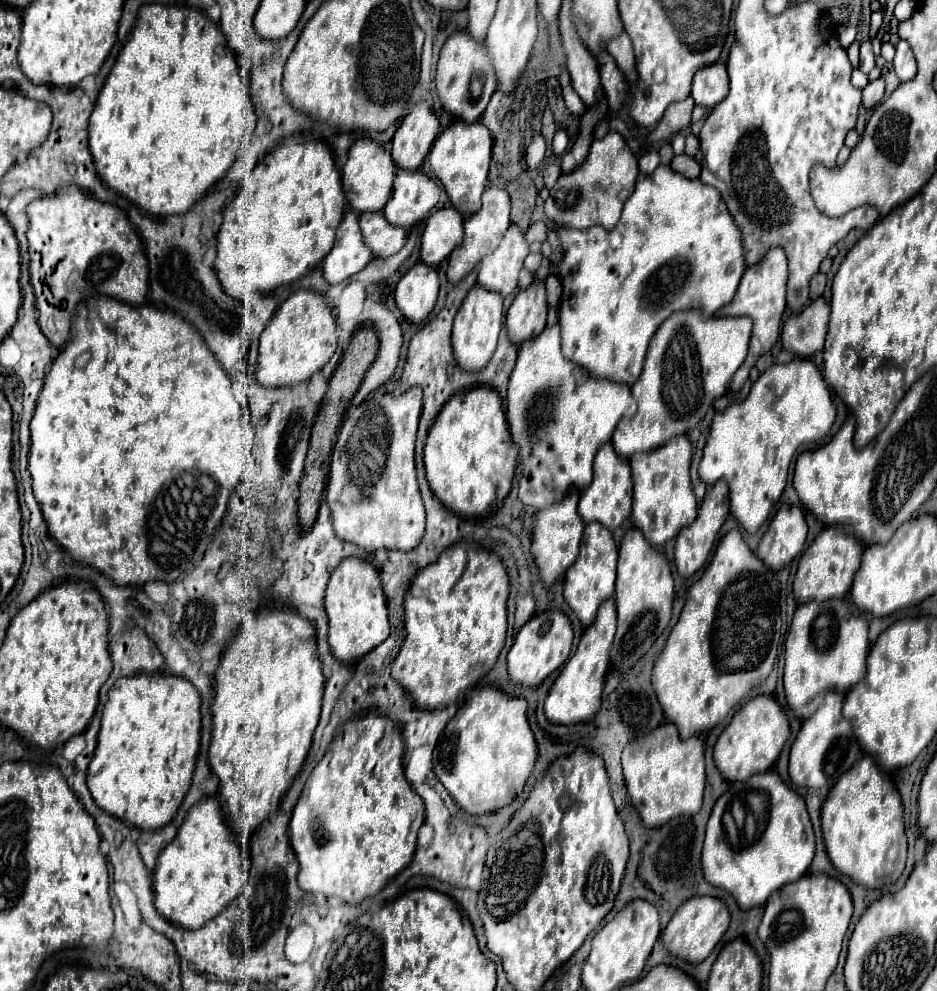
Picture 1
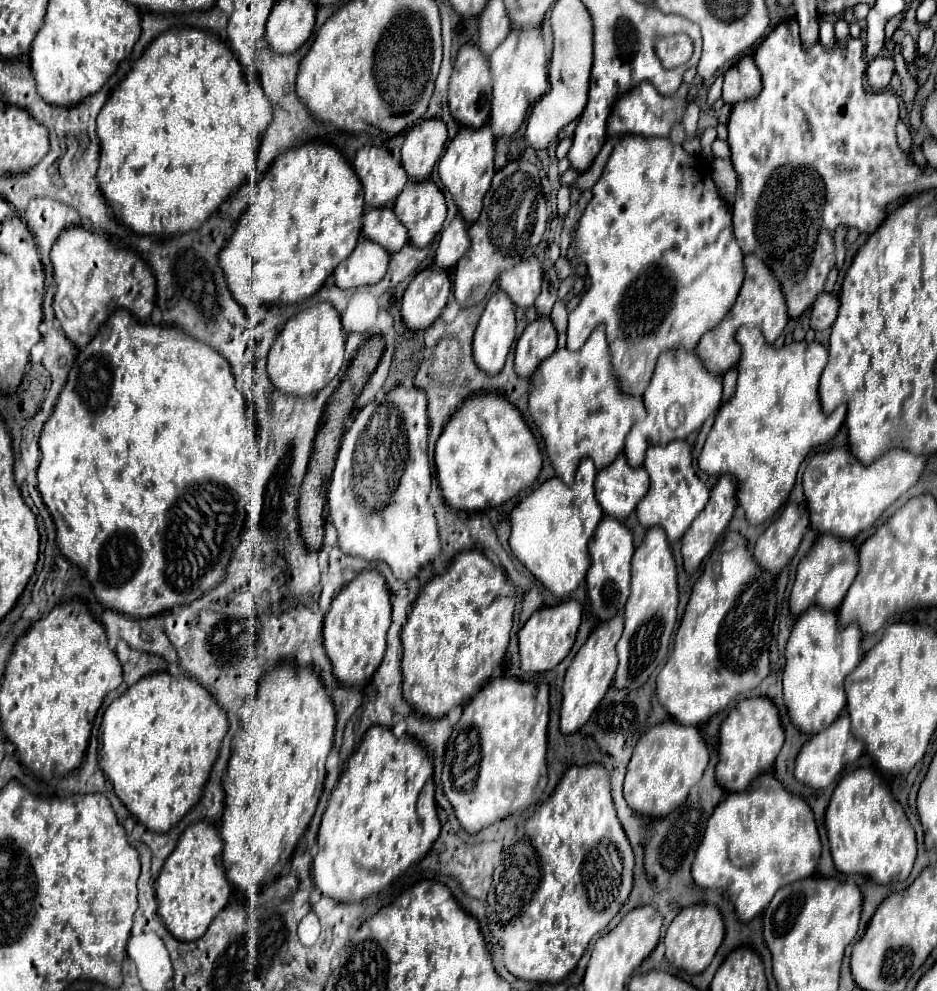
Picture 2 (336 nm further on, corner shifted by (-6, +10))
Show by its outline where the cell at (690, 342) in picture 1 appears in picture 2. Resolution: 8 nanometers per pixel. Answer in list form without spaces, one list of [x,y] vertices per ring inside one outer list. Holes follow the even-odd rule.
[[[672,349],[660,355],[654,377],[644,393],[646,419],[638,421],[628,435],[624,455],[632,467],[642,467],[646,449],[652,445],[668,445],[674,439],[686,439],[692,431],[698,431],[706,417],[718,411],[722,401],[722,377],[704,369],[696,351]]]

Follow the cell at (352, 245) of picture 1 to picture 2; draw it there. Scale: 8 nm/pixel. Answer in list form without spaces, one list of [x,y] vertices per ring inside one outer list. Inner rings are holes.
[[[360,237],[354,253],[334,271],[336,285],[340,289],[356,289],[364,285],[374,285],[384,279],[390,255],[364,237]]]

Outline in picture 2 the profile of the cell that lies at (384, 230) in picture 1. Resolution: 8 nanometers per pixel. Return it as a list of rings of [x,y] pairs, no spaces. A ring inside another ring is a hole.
[[[388,207],[366,211],[362,233],[366,239],[384,247],[388,253],[396,253],[400,251],[400,247],[404,247],[404,243],[408,243],[406,227]]]

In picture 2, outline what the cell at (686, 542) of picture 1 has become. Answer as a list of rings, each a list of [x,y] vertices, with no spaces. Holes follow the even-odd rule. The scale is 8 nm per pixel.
[[[722,475],[710,493],[708,505],[692,521],[682,537],[682,557],[686,573],[694,573],[712,551],[720,533],[728,527],[736,507],[736,487],[730,475]]]

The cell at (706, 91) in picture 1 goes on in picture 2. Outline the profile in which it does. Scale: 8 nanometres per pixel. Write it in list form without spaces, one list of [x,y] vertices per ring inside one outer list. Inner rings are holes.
[[[752,55],[742,57],[736,65],[732,65],[724,75],[722,99],[728,105],[736,105],[746,99],[754,99],[762,89],[762,77],[754,63]]]

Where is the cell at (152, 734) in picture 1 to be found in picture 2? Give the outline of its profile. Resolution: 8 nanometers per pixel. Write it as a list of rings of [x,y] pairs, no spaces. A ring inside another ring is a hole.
[[[152,673],[130,685],[128,691],[114,699],[106,709],[100,725],[100,767],[106,771],[106,777],[112,781],[124,807],[128,807],[128,811],[142,825],[146,825],[148,831],[166,833],[200,801],[226,731],[226,711],[196,679],[170,673]]]

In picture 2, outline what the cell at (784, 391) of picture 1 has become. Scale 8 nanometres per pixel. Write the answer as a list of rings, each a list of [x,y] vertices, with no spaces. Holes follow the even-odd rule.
[[[740,327],[736,333],[736,341],[742,347],[742,355],[738,361],[738,385],[736,393],[728,403],[724,403],[716,415],[714,427],[708,433],[708,439],[702,447],[698,467],[708,475],[732,475],[738,481],[738,503],[746,511],[746,519],[752,525],[760,525],[770,519],[788,499],[800,463],[806,459],[810,449],[818,443],[828,443],[838,433],[844,423],[846,413],[826,415],[820,409],[818,399],[818,379],[828,363],[828,349],[818,341],[794,341],[792,345],[776,349],[766,343],[760,327],[748,329]]]

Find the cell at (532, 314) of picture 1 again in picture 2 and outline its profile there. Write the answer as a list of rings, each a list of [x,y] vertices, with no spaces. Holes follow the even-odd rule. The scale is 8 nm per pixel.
[[[538,317],[530,323],[516,343],[516,373],[524,379],[532,379],[540,361],[556,351],[556,337],[556,329],[548,317]]]

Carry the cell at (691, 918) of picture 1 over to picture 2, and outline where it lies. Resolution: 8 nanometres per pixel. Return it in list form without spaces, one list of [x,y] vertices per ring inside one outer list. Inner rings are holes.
[[[714,905],[686,907],[676,915],[676,919],[670,923],[666,931],[664,937],[666,959],[678,969],[684,969],[688,973],[702,973],[712,963],[722,939],[724,939],[724,921]]]

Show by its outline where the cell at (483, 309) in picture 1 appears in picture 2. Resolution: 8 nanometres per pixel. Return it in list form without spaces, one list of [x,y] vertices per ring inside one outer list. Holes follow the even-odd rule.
[[[498,291],[488,301],[474,333],[474,361],[476,365],[496,375],[502,371],[510,347],[516,341],[516,305],[504,291]]]

